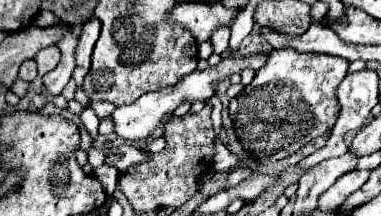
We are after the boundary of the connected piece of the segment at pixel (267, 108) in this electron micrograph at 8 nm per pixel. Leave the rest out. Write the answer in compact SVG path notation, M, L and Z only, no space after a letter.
M274 50L252 84L230 100L230 118L240 146L256 162L278 162L296 154L310 140L326 134L338 118L336 88L348 74L348 60L324 54Z

